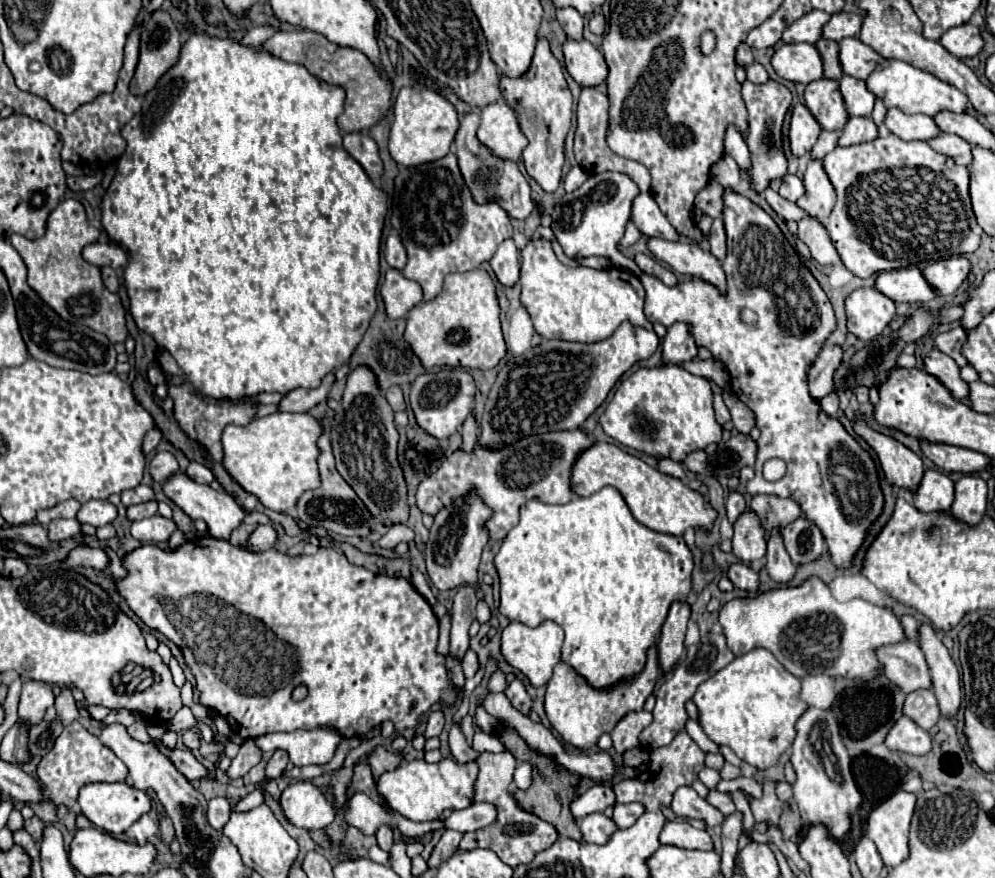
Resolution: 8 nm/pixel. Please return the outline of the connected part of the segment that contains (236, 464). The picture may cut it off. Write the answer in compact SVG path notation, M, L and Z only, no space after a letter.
M271 414L265 418L251 420L247 426L227 426L223 430L221 442L223 442L223 466L229 472L229 476L249 494L255 494L263 506L285 512L295 506L299 496L305 490L311 490L319 486L319 472L317 472L317 438L319 438L319 422L311 414Z

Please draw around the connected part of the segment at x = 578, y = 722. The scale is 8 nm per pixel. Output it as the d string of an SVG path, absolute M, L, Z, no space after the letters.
M651 648L647 654L647 666L643 674L635 682L623 682L611 690L595 690L591 688L571 666L565 662L559 662L553 668L553 678L547 684L547 694L545 694L545 714L551 722L551 726L559 732L565 744L579 748L579 750L589 750L597 744L599 736L605 732L613 732L617 722L627 716L629 712L643 710L645 700L653 692L653 686L659 676L659 666L657 666L657 648Z

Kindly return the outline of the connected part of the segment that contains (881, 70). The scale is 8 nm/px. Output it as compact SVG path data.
M881 60L879 66L875 68L875 72L867 78L867 88L883 98L885 106L891 108L899 108L905 114L927 114L927 116L935 116L937 112L949 110L955 114L961 114L969 108L969 98L957 90L955 86L947 86L943 80L939 80L937 76L919 70L903 60Z

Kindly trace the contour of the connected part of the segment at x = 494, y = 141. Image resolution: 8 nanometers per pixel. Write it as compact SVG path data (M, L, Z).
M503 100L481 110L481 126L477 130L477 138L497 158L511 162L519 162L521 152L527 146L527 138L517 124L517 114Z

